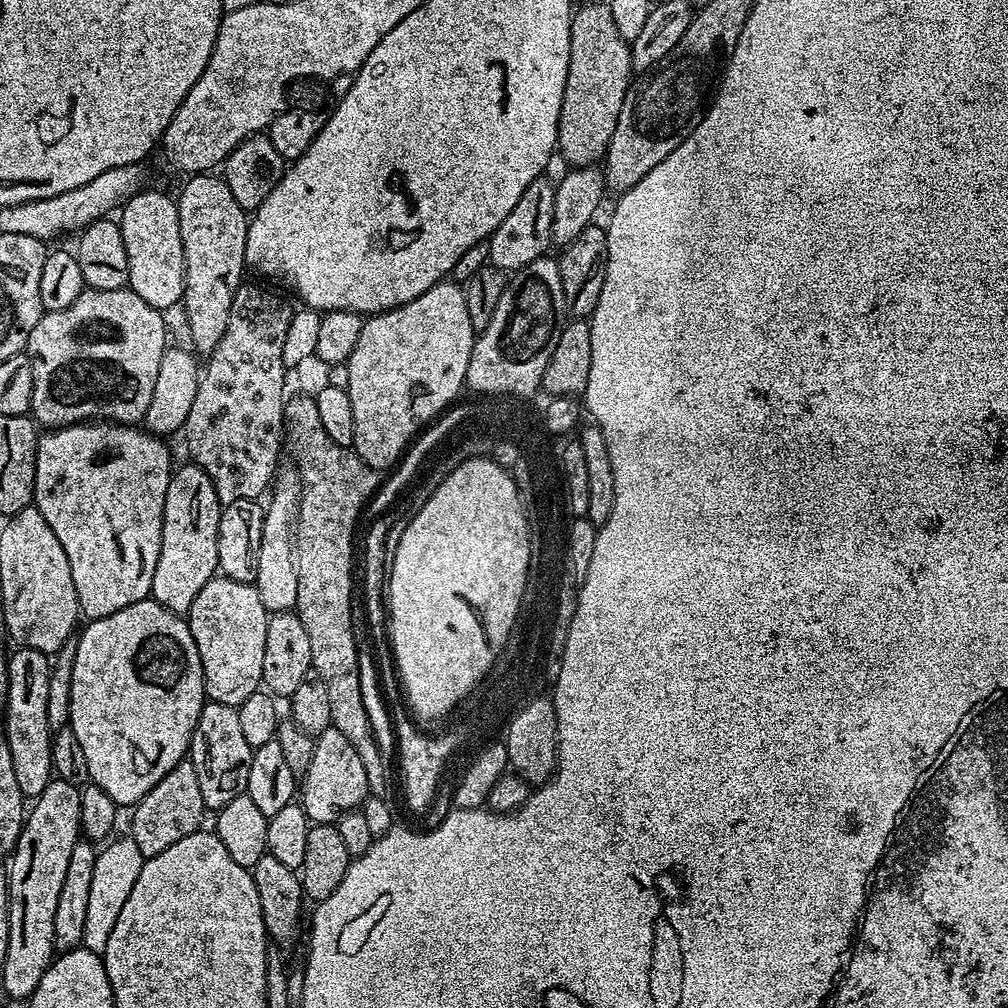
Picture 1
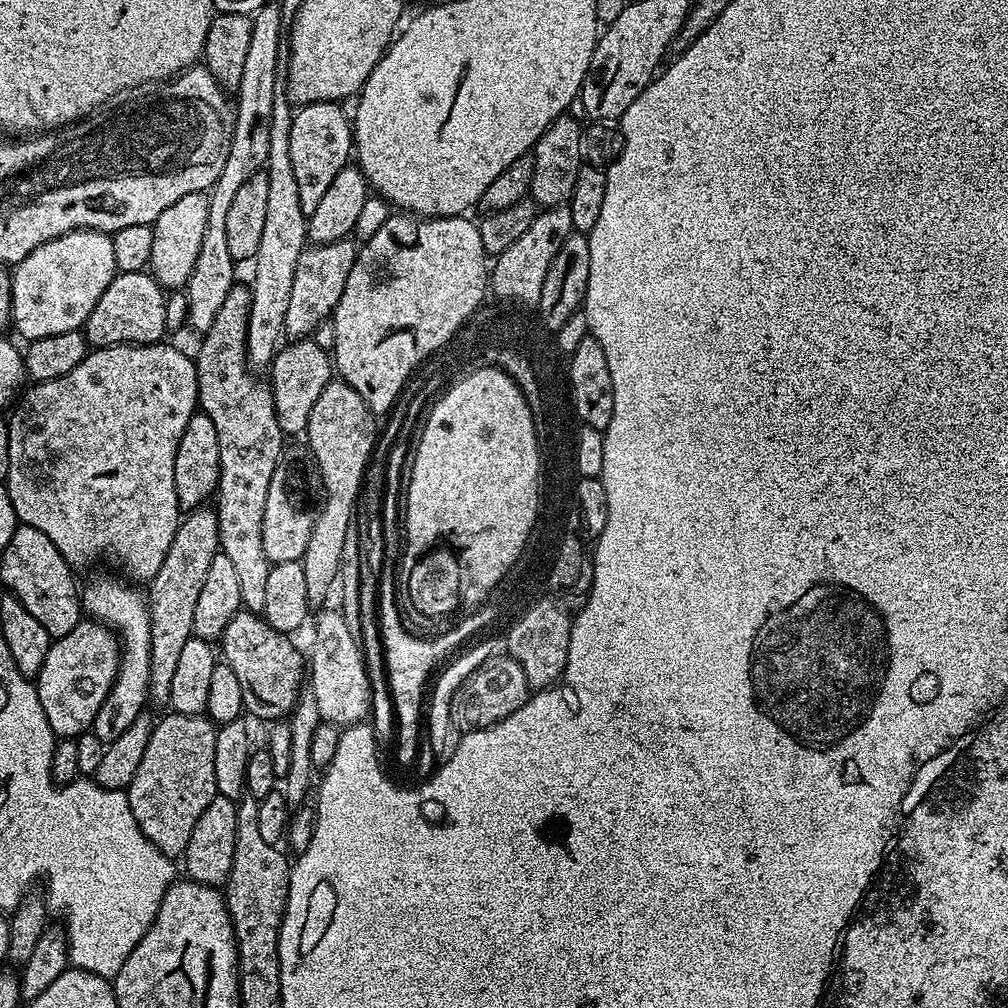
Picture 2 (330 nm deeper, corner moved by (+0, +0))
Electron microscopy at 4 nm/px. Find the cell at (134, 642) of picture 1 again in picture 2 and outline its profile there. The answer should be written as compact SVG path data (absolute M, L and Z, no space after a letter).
M91 618L81 619L70 634L53 639L34 683L42 710L46 710L46 722L50 722L50 730L57 738L75 738L91 729L98 706L102 706L120 669L121 655L122 644L117 633Z

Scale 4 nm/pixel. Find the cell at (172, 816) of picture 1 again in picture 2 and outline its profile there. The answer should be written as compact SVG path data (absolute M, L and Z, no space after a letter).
M169 711L168 716L152 725L150 742L146 742L146 754L138 774L127 788L130 810L146 838L162 850L162 854L173 858L183 857L186 842L194 830L194 822L202 810L218 794L214 778L214 744L217 725L207 715L187 716Z

